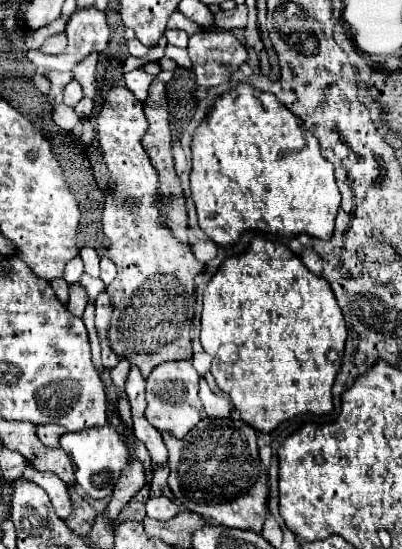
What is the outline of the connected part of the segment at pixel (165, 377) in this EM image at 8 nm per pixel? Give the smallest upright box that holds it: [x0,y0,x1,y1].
[147,361,203,437]

